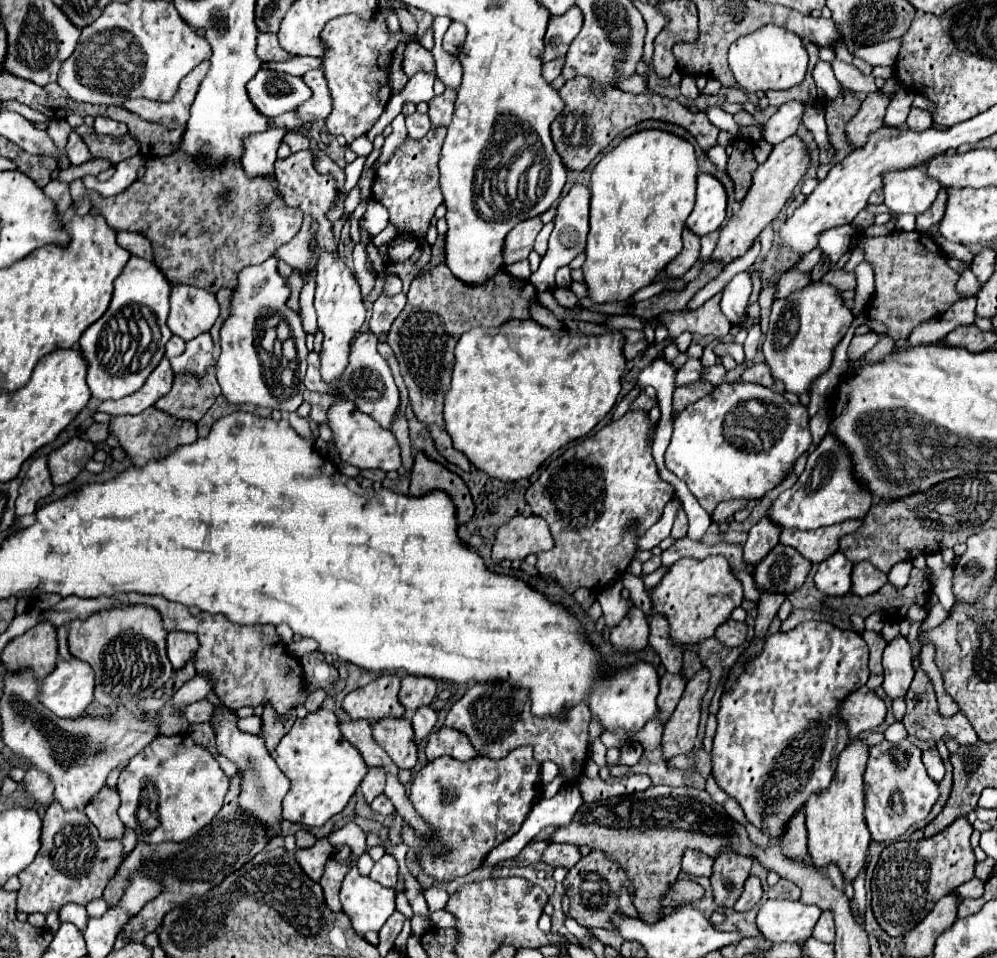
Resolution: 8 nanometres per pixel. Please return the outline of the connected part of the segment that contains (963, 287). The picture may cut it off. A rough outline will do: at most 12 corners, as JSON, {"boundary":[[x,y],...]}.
{"boundary":[[970,266],[962,270],[958,292],[976,296],[980,284]]}

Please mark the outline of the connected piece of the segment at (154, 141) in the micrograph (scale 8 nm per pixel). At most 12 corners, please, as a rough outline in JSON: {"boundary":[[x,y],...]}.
{"boundary":[[122,106],[106,116],[128,124],[144,158],[172,154],[184,128],[166,130]]}

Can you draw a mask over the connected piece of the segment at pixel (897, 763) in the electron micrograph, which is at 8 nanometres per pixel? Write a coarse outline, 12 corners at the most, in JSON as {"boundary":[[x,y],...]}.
{"boundary":[[910,740],[870,748],[866,824],[894,842],[938,800]]}

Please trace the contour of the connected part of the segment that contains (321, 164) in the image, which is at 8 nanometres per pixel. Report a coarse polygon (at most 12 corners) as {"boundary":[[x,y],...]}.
{"boundary":[[320,154],[316,170],[332,174],[338,188],[346,182],[344,168],[340,168],[332,158]]}

